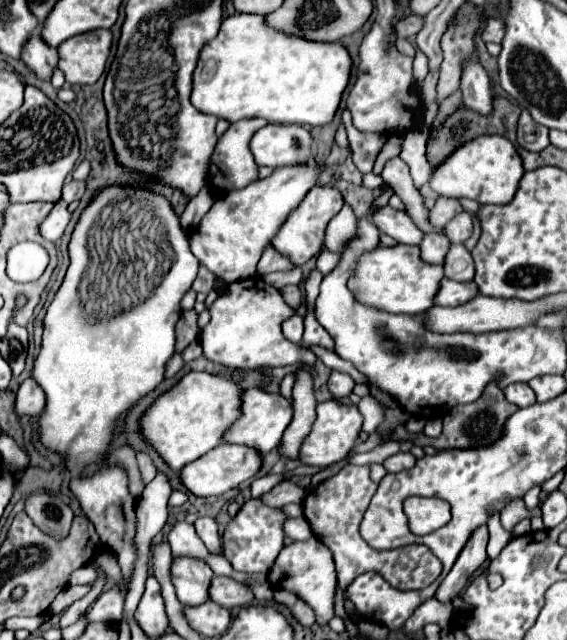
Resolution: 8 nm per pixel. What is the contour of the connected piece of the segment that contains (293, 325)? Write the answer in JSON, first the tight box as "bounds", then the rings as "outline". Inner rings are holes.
{"bounds":[282,314,304,344],"outline":[[[294,314],[292,318],[288,318],[288,320],[282,324],[282,332],[284,332],[284,336],[286,336],[290,342],[298,344],[298,342],[302,340],[302,332],[304,332],[304,322],[302,322],[302,316]]]}

